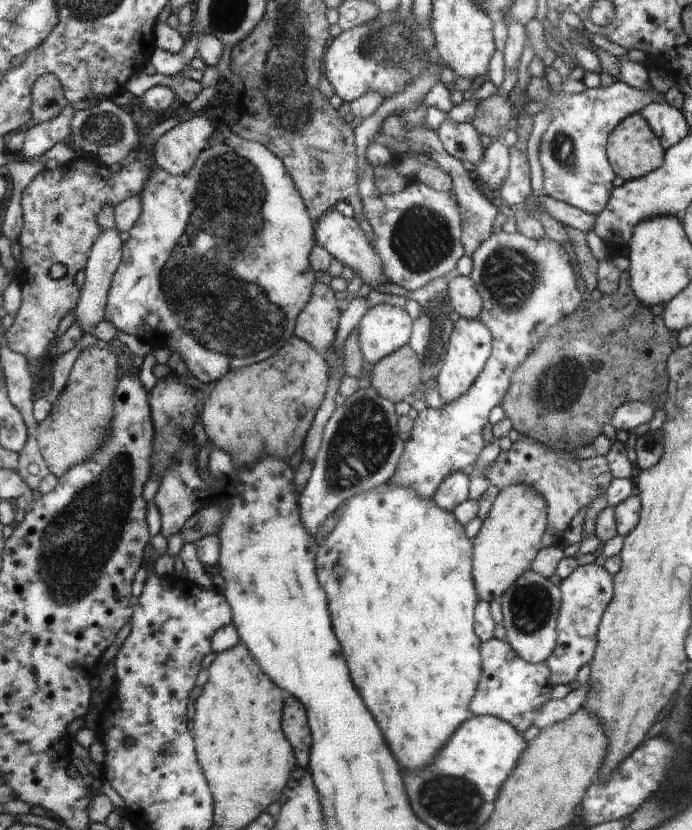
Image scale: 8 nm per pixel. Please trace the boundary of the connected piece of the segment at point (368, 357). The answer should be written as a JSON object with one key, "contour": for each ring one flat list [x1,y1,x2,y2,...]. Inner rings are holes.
{"contour":[[378,304,358,324,359,346,366,368,410,343,414,323,404,309]]}

